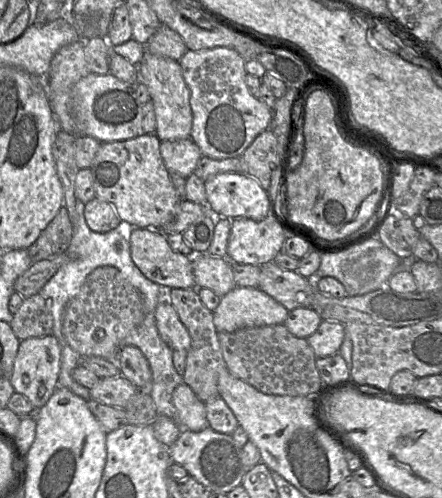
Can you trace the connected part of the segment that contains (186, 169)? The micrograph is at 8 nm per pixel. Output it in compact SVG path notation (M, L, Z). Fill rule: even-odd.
M190 139L165 140L160 143L160 154L168 172L187 178L201 159L200 148Z

